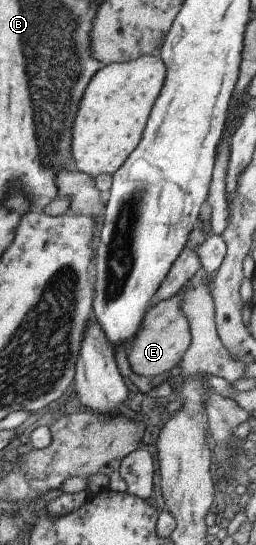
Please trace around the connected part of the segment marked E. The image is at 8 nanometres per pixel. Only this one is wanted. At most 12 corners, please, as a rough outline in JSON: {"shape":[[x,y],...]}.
{"shape":[[174,293],[148,309],[125,351],[134,375],[154,378],[190,347]]}

